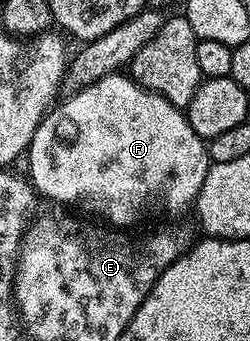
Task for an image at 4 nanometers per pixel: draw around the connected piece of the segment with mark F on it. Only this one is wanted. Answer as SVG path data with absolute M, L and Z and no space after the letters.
M121 72L108 75L62 100L66 101L59 100L47 112L30 140L28 180L37 192L39 189L62 207L79 205L91 209L114 227L130 227L157 201L170 213L178 213L197 202L200 187L204 187L204 175L208 175L212 162L207 142L192 131L183 110L160 95L149 93Z

